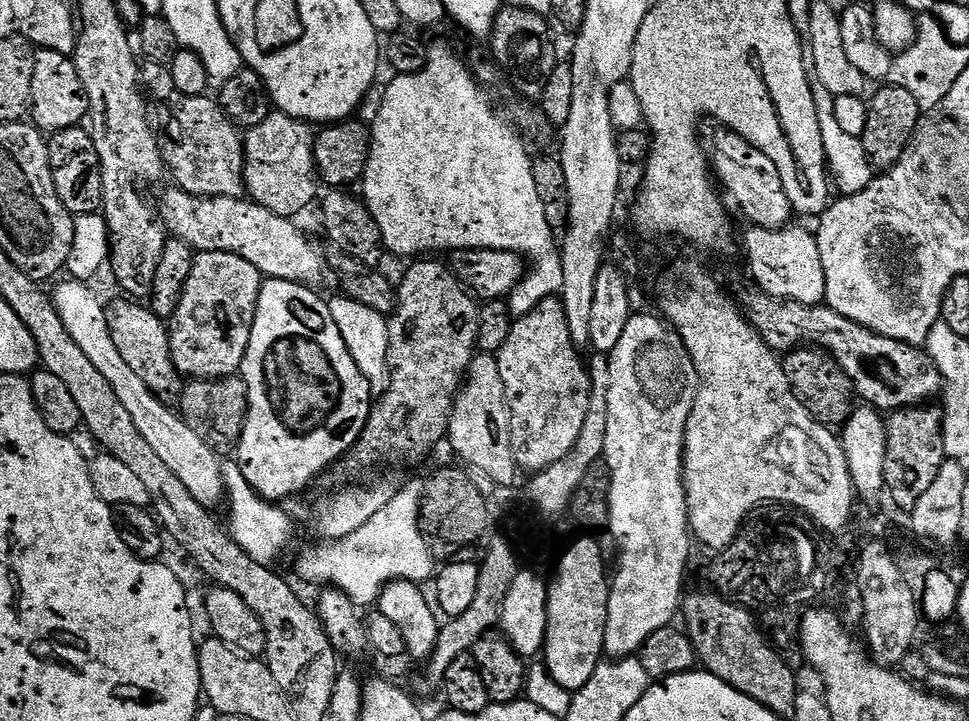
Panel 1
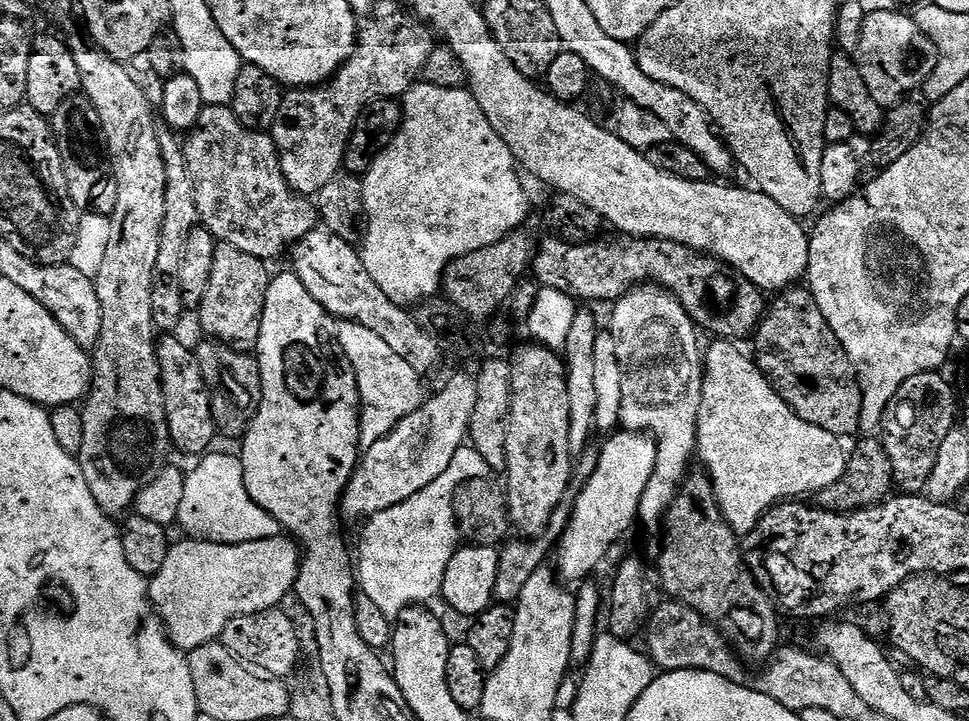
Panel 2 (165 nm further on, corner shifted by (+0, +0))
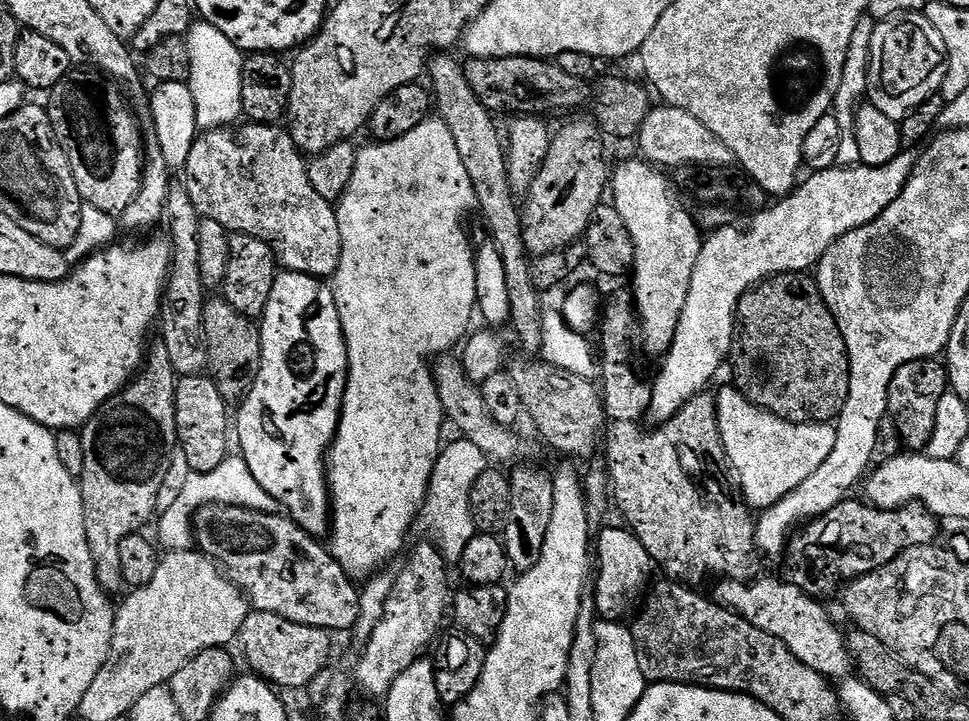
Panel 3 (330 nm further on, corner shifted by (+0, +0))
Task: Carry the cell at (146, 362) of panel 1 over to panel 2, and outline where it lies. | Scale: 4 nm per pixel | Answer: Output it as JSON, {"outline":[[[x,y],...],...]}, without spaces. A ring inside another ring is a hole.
{"outline":[[[176,334],[165,335],[168,337],[165,340],[163,337],[156,346],[160,363],[160,381],[166,402],[168,438],[175,451],[177,448],[188,456],[200,458],[213,447],[212,439],[218,436],[212,413],[212,395],[208,392],[206,382],[202,378],[202,370],[196,360],[195,351],[191,347],[187,348],[178,337],[172,335]]]}

